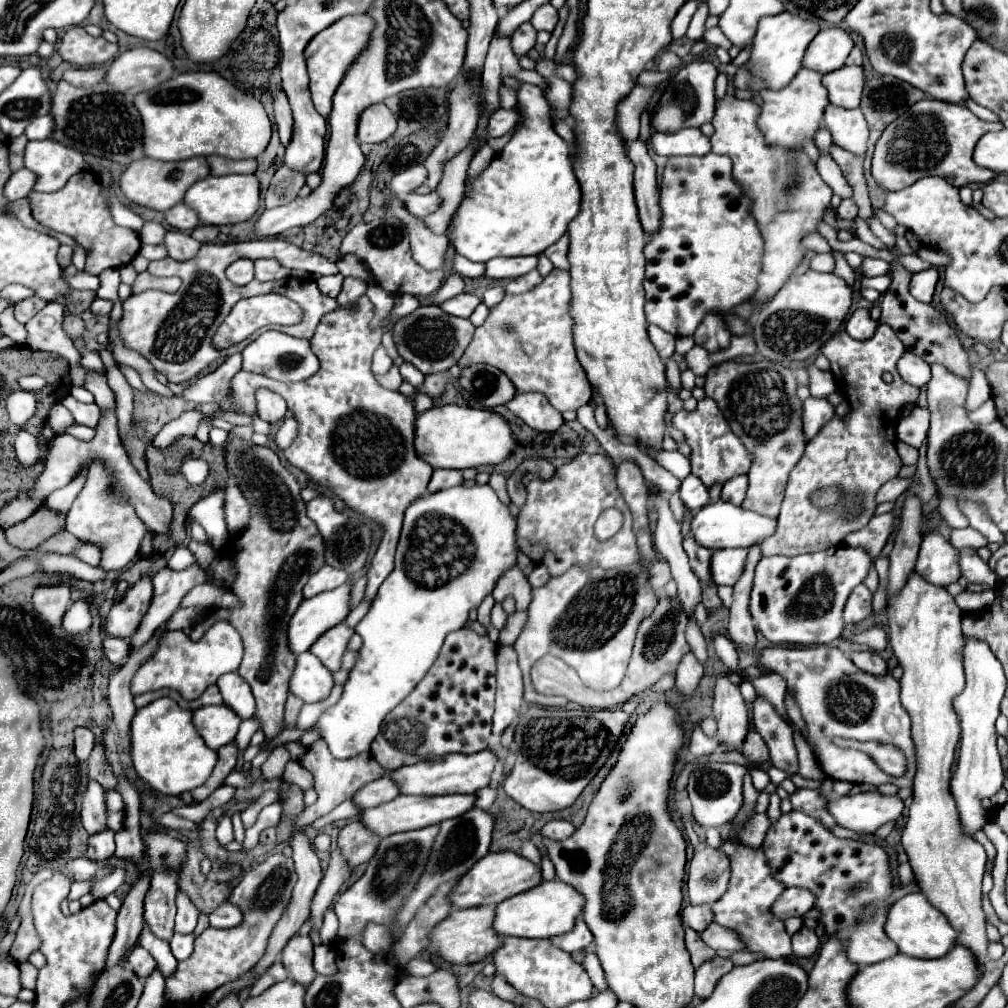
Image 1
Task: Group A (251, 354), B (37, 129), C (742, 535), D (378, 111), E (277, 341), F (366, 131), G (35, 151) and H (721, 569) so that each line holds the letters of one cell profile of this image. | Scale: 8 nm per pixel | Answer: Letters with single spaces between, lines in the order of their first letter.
A E
B
C
D F
G
H

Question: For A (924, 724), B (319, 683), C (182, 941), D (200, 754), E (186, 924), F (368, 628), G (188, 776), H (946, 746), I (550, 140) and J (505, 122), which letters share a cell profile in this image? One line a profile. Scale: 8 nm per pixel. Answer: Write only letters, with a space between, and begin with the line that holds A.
A H
B
C
D G
E
F
I
J

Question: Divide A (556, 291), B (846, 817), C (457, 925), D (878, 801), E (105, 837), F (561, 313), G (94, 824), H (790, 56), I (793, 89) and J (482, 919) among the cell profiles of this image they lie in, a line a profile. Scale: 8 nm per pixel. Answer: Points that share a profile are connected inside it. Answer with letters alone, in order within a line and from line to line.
A F
B D
C J
E
G
H
I

